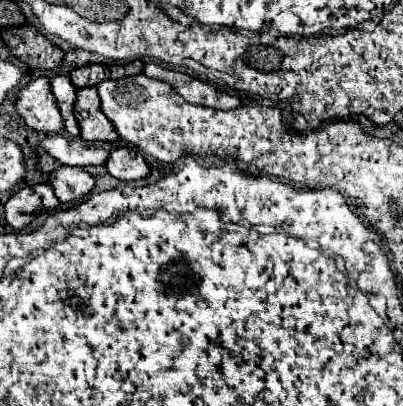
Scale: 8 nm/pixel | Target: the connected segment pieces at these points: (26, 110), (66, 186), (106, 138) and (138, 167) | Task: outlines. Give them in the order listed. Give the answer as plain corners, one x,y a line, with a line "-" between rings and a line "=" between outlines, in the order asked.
46,76
24,86
16,94
14,106
30,128
46,134
62,132
62,116
58,116
58,108
54,108
54,96
50,96
50,82
=
60,166
58,170
50,172
48,182
60,202
80,200
94,188
94,178
82,168
74,166
=
96,86
76,90
74,114
78,118
82,140
86,140
86,142
114,142
118,138
114,128
110,128
110,120
106,120
106,116
102,116
102,112
98,108
=
116,148
106,160
106,170
118,180
138,180
150,174
146,160
134,148

